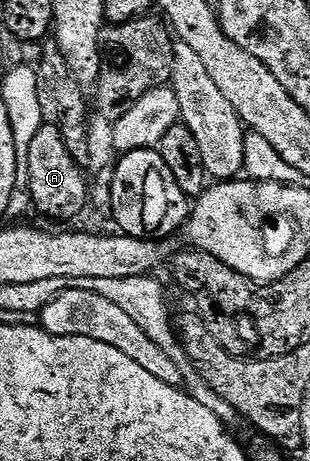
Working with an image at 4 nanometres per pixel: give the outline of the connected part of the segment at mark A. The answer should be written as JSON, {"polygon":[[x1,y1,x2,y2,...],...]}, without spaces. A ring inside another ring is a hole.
{"polygon":[[45,123,30,142,26,170,28,194,42,215,58,222,66,222,83,212,88,200,88,188,83,176,85,173,70,156,60,131,54,125]]}

